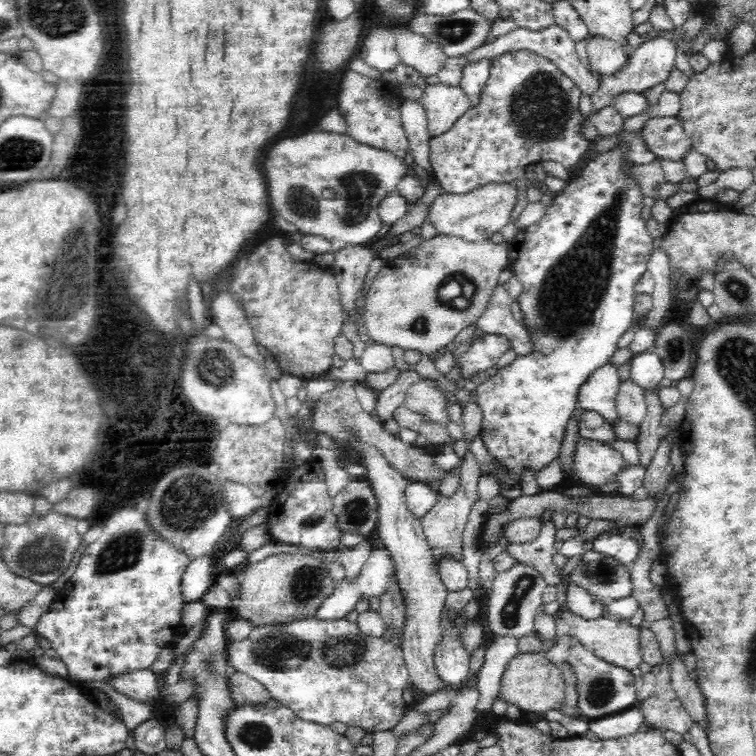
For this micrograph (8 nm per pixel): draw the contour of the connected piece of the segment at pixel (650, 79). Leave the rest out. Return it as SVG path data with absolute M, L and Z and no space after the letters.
M653 38L642 43L636 50L633 51L629 58L629 64L612 79L600 81L600 90L591 96L592 111L591 114L600 112L602 108L606 108L610 104L610 99L617 94L623 92L637 92L642 94L646 90L652 90L658 84L664 84L672 72L676 62L677 44L670 38L664 40L662 38Z

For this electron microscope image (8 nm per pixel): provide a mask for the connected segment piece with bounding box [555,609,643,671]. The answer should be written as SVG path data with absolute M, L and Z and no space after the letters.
M566 609L556 618L555 634L558 634L558 632L570 632L590 652L596 653L598 657L602 657L602 659L630 671L638 668L643 661L640 648L641 630L640 627L630 626L626 621L610 616L602 616L596 618L596 620L585 620L578 614L573 614L570 609Z

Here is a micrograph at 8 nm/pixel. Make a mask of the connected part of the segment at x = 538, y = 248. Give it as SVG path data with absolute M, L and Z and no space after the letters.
M616 146L606 153L594 156L584 166L584 170L580 171L580 175L574 180L569 180L567 185L555 195L551 205L539 221L527 228L519 229L517 235L507 242L510 253L510 269L523 285L522 292L515 301L519 303L522 314L524 314L522 320L524 320L524 324L527 324L527 326L524 326L523 330L526 331L527 338L530 339L531 351L525 355L517 354L510 364L507 364L504 368L499 368L495 375L490 376L488 380L478 385L475 390L475 401L483 414L480 438L482 438L482 444L484 444L486 452L488 452L488 456L494 460L492 462L494 470L486 472L486 474L480 474L482 476L493 476L496 478L496 484L503 484L503 478L501 477L512 477L512 479L522 482L525 478L524 472L537 477L540 470L544 470L550 462L554 462L558 458L562 442L564 442L567 422L578 407L580 386L590 378L592 372L596 372L604 364L610 363L610 358L612 358L612 354L616 350L616 344L618 344L620 336L632 326L632 322L635 320L632 310L634 310L636 282L647 271L650 255L655 248L652 245L653 239L648 235L645 220L641 215L643 199L641 188L623 170L623 166L627 162L623 152L624 149L622 147Z

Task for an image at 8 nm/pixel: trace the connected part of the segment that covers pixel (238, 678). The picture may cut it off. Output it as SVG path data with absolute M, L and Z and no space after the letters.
M230 671L225 682L227 682L230 700L236 705L238 703L260 704L271 699L268 688L248 674Z

